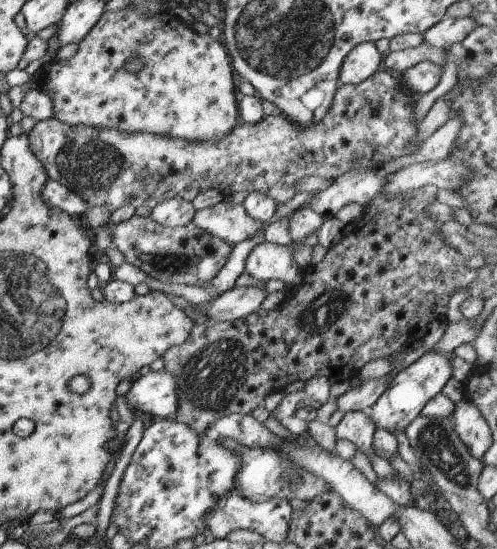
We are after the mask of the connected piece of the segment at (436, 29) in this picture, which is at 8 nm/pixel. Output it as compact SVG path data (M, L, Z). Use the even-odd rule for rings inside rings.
M470 16L465 18L443 18L422 33L423 42L430 47L448 51L454 43L460 43L476 24Z

